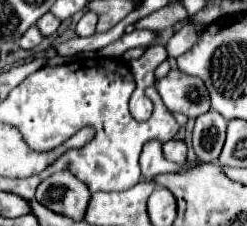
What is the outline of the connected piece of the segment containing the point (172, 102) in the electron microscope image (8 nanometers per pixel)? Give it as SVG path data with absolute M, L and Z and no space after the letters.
M171 69L163 79L155 81L165 107L171 113L183 113L191 119L203 115L211 109L207 87L199 77L187 75L179 69Z

